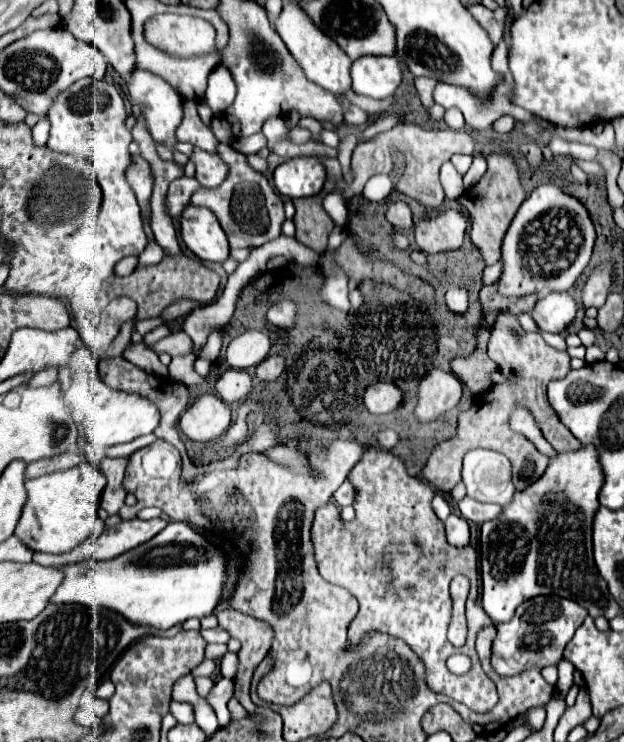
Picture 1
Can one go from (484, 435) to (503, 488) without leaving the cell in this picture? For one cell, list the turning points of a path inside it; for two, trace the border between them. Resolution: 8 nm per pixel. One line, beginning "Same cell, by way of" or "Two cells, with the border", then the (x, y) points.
Two cells, with the border (462, 482), (462, 461), (467, 452), (474, 449), (496, 450), (503, 453), (511, 461), (512, 479), (514, 480), (516, 491)

